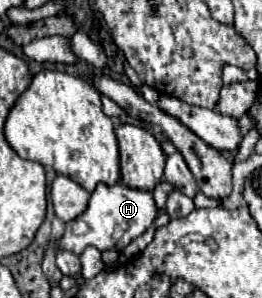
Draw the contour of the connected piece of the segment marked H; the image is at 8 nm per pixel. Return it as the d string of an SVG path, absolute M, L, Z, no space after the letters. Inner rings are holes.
M121 181L115 183L113 187L105 187L101 183L91 193L87 211L81 213L77 219L67 223L65 235L61 237L59 247L61 249L69 249L69 251L73 251L77 255L81 255L83 249L89 247L89 245L97 247L99 251L105 251L105 249L121 251L133 239L143 235L155 223L157 217L159 217L159 211L157 211L157 205L153 201L153 193L151 191L131 189L125 183L121 183ZM115 233L119 233L117 239L115 239Z

